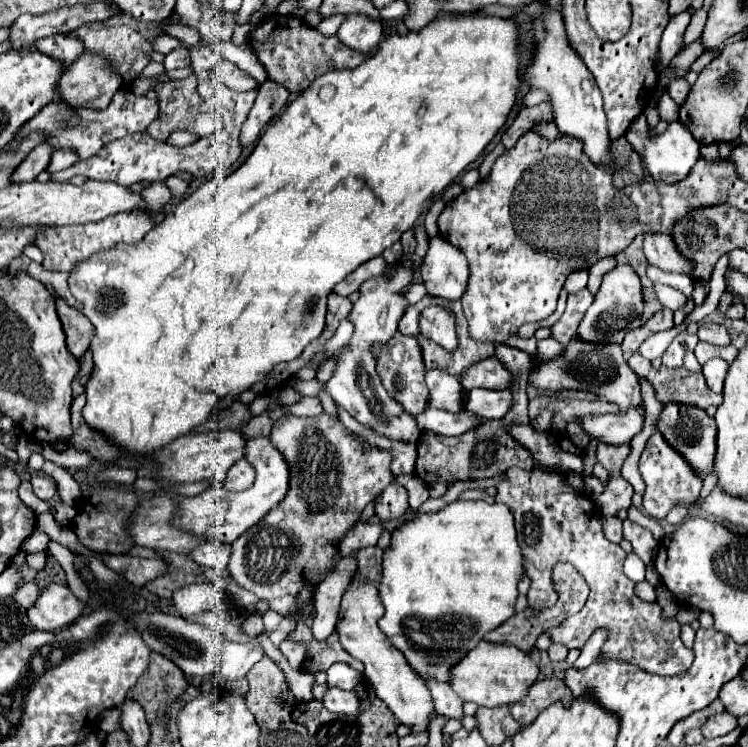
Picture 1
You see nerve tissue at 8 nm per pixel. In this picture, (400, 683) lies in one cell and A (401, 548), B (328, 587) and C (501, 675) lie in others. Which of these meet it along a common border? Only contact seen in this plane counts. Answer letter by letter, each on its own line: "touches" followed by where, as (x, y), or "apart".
A: touches (389, 638)
B: touches (340, 605)
C: apart

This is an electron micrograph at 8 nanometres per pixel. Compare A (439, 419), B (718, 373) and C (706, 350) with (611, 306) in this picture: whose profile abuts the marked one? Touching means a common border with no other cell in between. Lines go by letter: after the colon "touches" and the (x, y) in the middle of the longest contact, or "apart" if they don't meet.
A: apart
B: apart
C: apart

